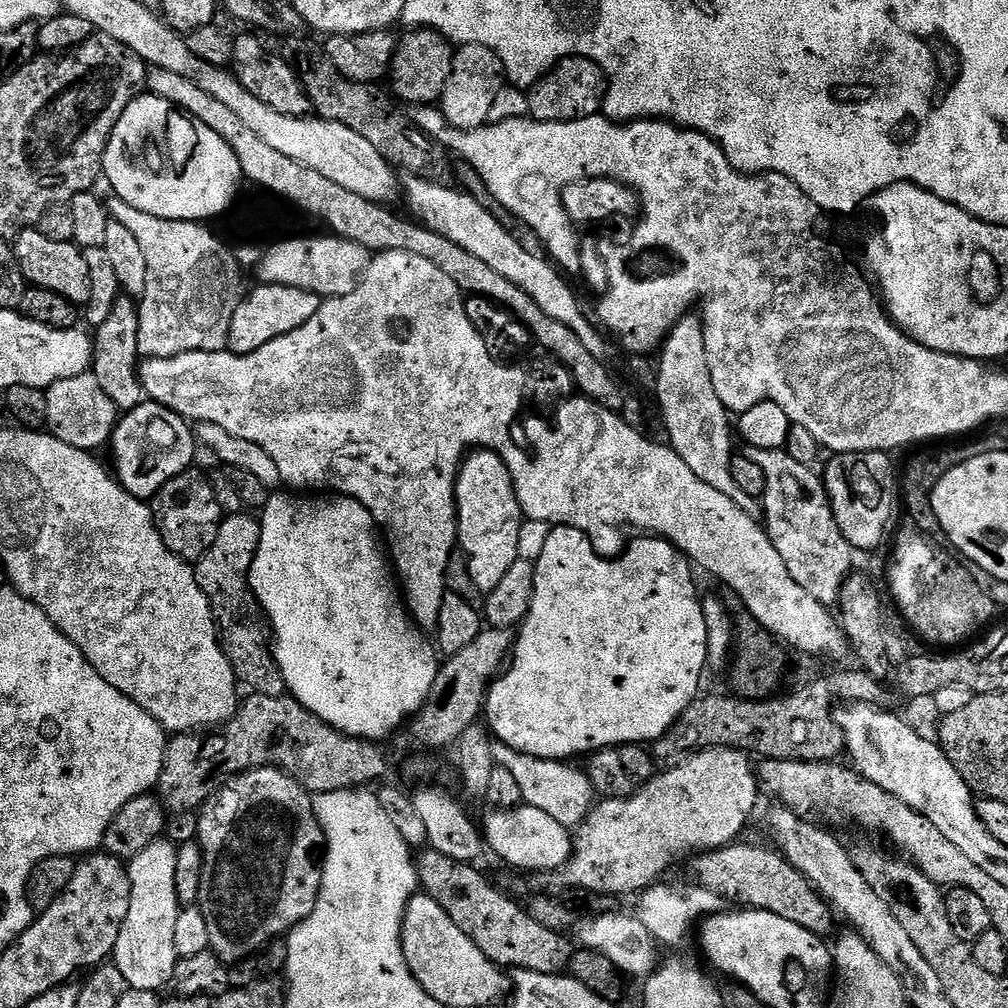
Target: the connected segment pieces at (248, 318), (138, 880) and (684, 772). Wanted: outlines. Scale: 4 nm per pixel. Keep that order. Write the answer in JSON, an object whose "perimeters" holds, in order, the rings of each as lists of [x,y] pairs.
{"perimeters":[[[[260,284],[252,293],[241,299],[238,310],[234,310],[234,318],[230,322],[230,334],[228,335],[227,351],[233,352],[236,356],[245,356],[262,346],[266,342],[274,342],[282,334],[290,334],[298,330],[314,314],[318,314],[321,297],[310,294],[306,290],[294,290],[290,286],[270,286]]],[[[168,838],[153,840],[127,865],[130,878],[130,910],[120,927],[118,942],[114,953],[114,963],[122,970],[129,988],[150,990],[159,993],[160,988],[168,988],[176,969],[177,955],[174,946],[174,926],[182,905],[176,889],[178,858],[177,845]]],[[[707,748],[701,752],[696,752],[690,759],[684,760],[676,768],[666,768],[657,771],[651,780],[645,782],[636,789],[632,796],[618,797],[616,799],[601,799],[599,803],[589,812],[588,817],[575,829],[572,842],[572,852],[568,860],[562,867],[547,873],[546,880],[552,888],[581,888],[584,892],[601,892],[604,896],[624,896],[627,892],[640,894],[644,889],[651,887],[661,879],[660,876],[679,856],[684,856],[687,852],[699,854],[711,852],[714,848],[725,848],[727,844],[739,841],[744,832],[744,827],[748,824],[748,819],[752,816],[752,811],[756,808],[756,792],[758,793],[758,772],[750,761],[749,753],[738,748]]]]}

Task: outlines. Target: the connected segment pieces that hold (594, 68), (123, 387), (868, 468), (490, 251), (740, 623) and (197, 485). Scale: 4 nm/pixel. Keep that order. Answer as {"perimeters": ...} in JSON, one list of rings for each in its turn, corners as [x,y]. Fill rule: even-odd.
{"perimeters":[[[[568,56],[548,70],[538,83],[532,85],[528,96],[527,115],[544,124],[561,124],[597,115],[606,95],[604,71],[593,60],[581,56]]],[[[128,295],[117,297],[110,315],[105,322],[97,325],[93,339],[93,376],[106,392],[106,396],[121,413],[129,412],[143,403],[143,388],[139,382],[137,366],[140,360],[138,330],[140,329],[137,303]]],[[[838,452],[831,457],[828,469],[822,472],[838,530],[842,530],[853,549],[868,552],[878,547],[896,516],[896,507],[901,507],[902,488],[892,458],[886,452]]],[[[415,178],[407,181],[409,184],[403,185],[402,192],[408,195],[408,204],[412,207],[411,215],[419,218],[428,227],[434,229],[438,234],[442,234],[446,238],[450,238],[455,245],[462,246],[464,250],[474,254],[476,258],[482,259],[488,266],[493,267],[504,278],[507,278],[515,284],[526,290],[530,298],[538,303],[547,315],[555,321],[562,322],[564,326],[569,326],[579,339],[582,346],[590,351],[590,354],[596,359],[601,359],[604,352],[604,342],[596,330],[595,326],[586,318],[585,314],[580,310],[580,304],[570,288],[569,284],[558,274],[559,269],[547,258],[534,254],[528,250],[501,222],[484,206],[472,196],[463,196],[460,192],[455,192],[452,188],[444,188],[443,183],[433,182],[430,180],[417,180]]],[[[725,591],[722,599],[724,609],[731,615],[734,625],[734,651],[730,657],[731,691],[741,700],[767,700],[775,697],[781,691],[780,679],[788,668],[789,653],[785,645],[749,614],[737,592]]],[[[189,470],[170,478],[162,490],[152,497],[150,507],[156,519],[162,542],[181,560],[197,562],[205,556],[218,538],[218,530],[226,513],[218,506],[218,498],[212,489],[211,479],[197,470]]]]}

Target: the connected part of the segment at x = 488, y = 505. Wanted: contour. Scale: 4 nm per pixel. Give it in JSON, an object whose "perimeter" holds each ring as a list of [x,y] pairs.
{"perimeter":[[[487,450],[469,451],[456,474],[456,539],[481,594],[492,592],[506,570],[520,559],[518,534],[525,519],[502,457]]]}

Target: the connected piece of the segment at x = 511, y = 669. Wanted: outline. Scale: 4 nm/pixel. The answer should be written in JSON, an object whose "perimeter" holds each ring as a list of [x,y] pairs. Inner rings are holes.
{"perimeter":[[[563,526],[553,527],[549,531],[546,546],[534,562],[536,569],[532,601],[515,633],[510,663],[506,671],[492,681],[484,702],[486,720],[488,716],[487,727],[499,743],[510,746],[516,752],[530,754],[534,758],[565,762],[571,761],[571,756],[583,757],[600,748],[612,748],[616,745],[644,746],[656,741],[666,730],[670,730],[677,718],[701,695],[700,679],[703,678],[704,672],[706,673],[708,663],[708,631],[702,596],[701,593],[696,593],[696,584],[692,581],[693,565],[669,540],[661,540],[651,534],[644,534],[636,539],[640,540],[634,541],[629,548],[627,545],[615,558],[605,558],[592,549],[592,541],[586,532]]]}

